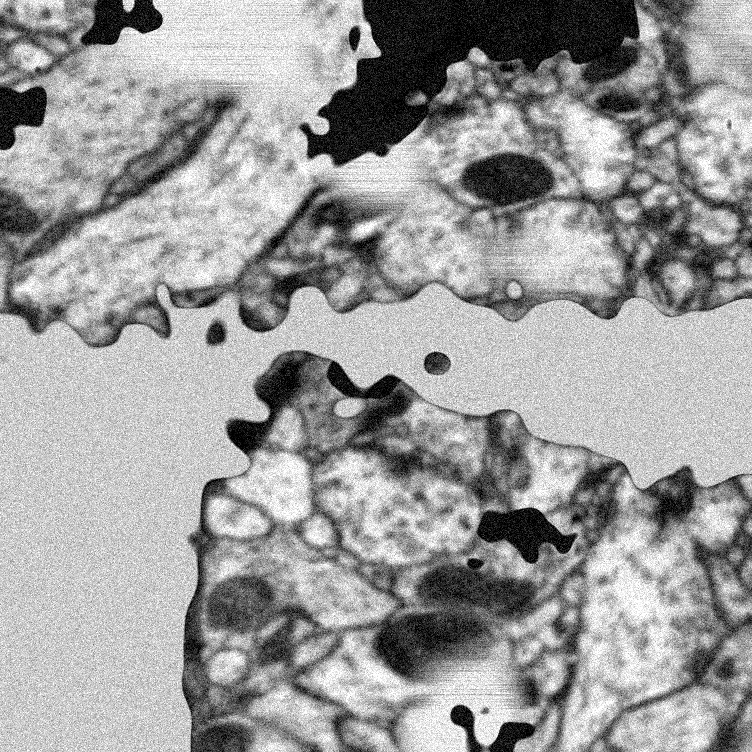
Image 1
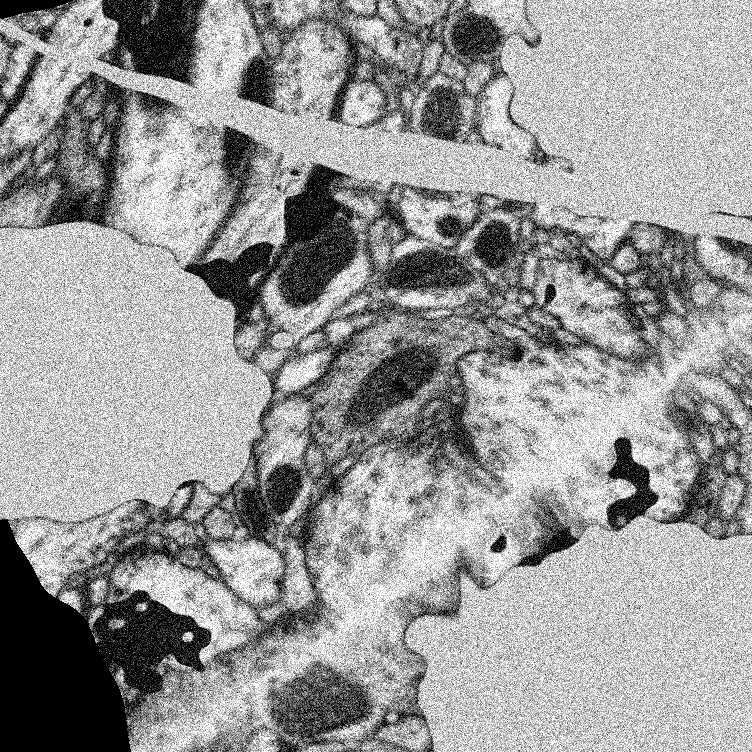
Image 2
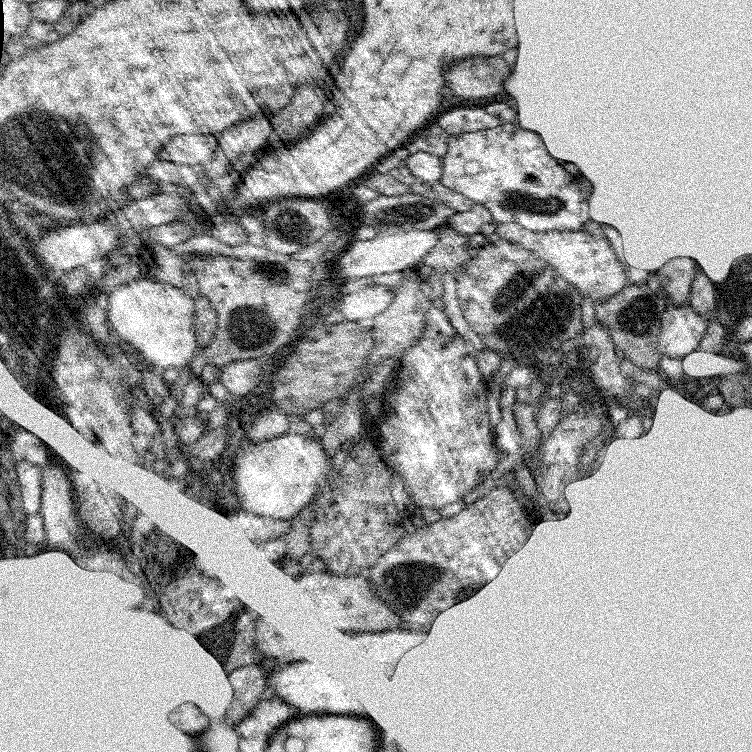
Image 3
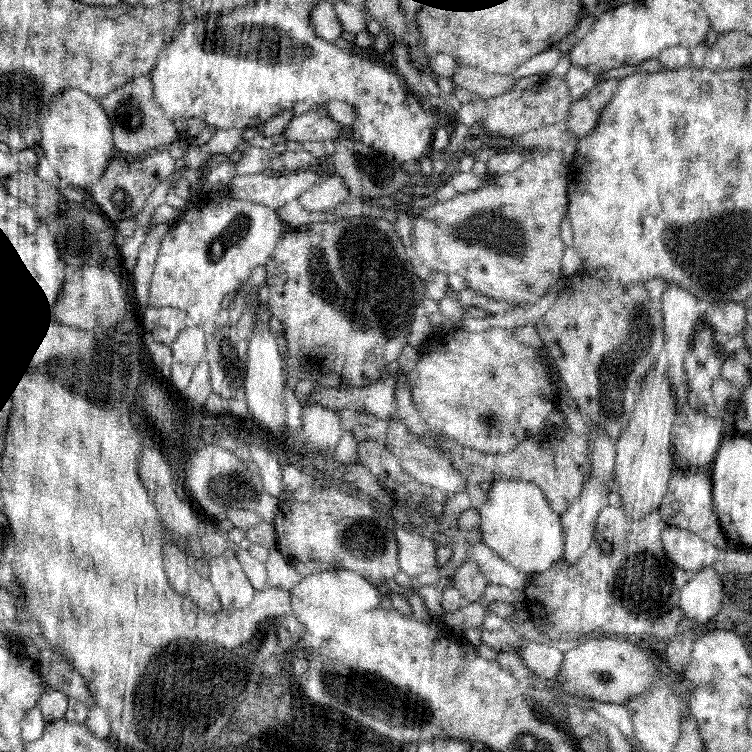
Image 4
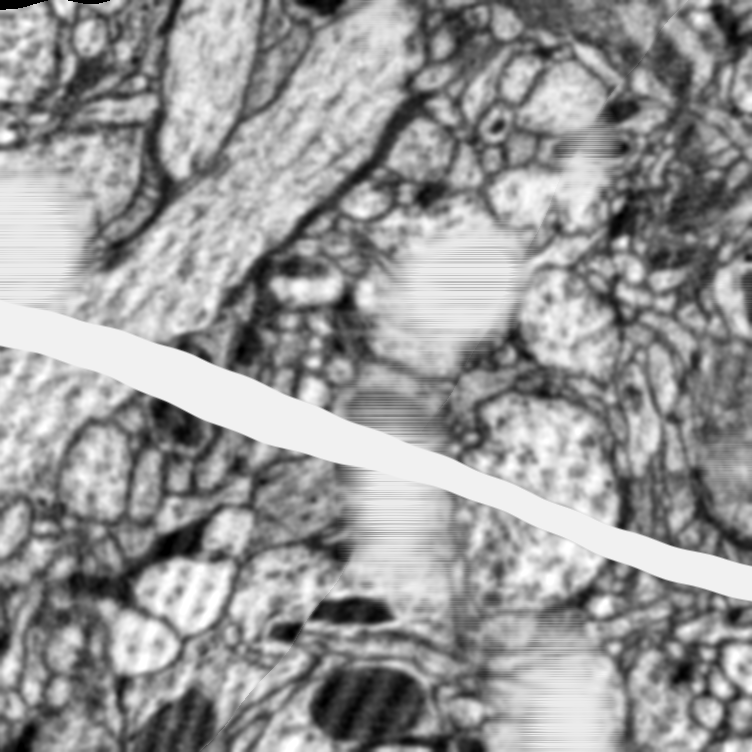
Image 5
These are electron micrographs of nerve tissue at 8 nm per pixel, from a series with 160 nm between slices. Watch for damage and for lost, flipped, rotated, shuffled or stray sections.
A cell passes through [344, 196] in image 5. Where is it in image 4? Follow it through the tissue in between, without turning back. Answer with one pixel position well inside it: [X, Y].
[191, 346]

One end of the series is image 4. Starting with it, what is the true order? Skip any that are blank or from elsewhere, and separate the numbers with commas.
4, 3, 1, 5, 2

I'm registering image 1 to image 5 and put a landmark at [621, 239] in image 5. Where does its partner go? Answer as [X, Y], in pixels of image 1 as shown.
[634, 195]

